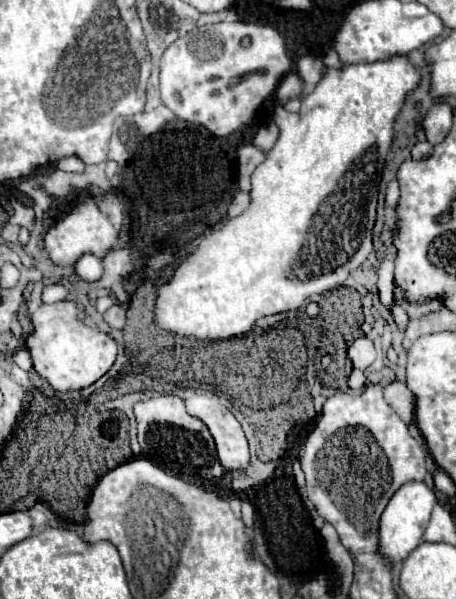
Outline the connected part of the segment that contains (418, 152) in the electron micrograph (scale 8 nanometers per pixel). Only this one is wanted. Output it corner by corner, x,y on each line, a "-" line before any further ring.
417,141
415,147
411,149
411,155
413,155
413,159
423,159
423,157
431,155
431,149
433,149
433,145
429,141

